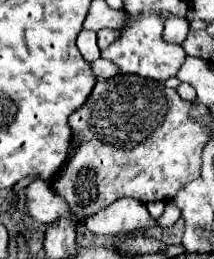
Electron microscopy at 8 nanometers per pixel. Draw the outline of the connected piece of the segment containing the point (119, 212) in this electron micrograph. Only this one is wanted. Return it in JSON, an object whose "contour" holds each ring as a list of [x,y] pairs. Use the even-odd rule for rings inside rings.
{"contour":[[[120,198],[112,202],[108,208],[96,212],[94,216],[88,216],[84,220],[84,226],[94,234],[122,234],[132,230],[146,230],[156,226],[156,220],[148,214],[146,206],[134,198]]]}

